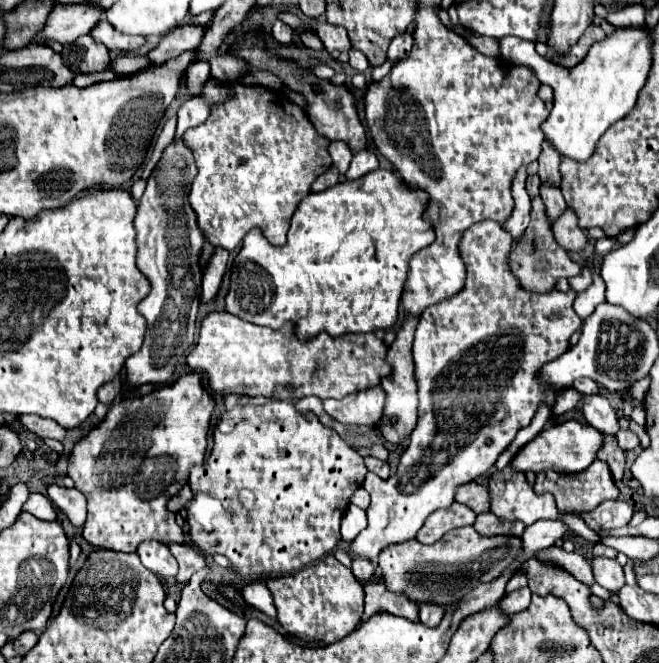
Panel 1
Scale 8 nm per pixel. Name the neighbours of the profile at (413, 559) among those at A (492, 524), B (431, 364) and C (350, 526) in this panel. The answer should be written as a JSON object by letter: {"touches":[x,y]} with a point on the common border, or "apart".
{"A":{"touches":[495,535]},"B":{"touches":[393,543]},"C":"apart"}

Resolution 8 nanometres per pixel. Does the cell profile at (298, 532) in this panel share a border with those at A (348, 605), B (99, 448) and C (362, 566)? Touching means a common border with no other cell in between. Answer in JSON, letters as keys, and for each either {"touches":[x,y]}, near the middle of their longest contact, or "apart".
{"A":{"touches":[299,569]},"B":{"touches":[190,470]},"C":"apart"}

